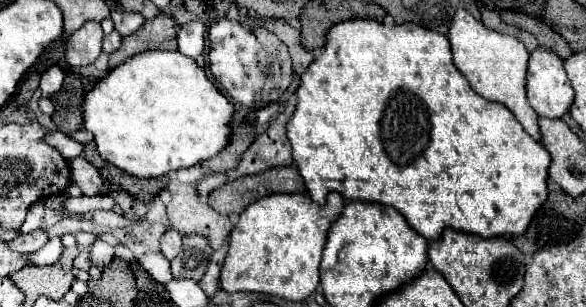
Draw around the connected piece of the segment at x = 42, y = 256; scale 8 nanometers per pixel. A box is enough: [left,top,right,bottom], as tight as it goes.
[31,237,63,265]

